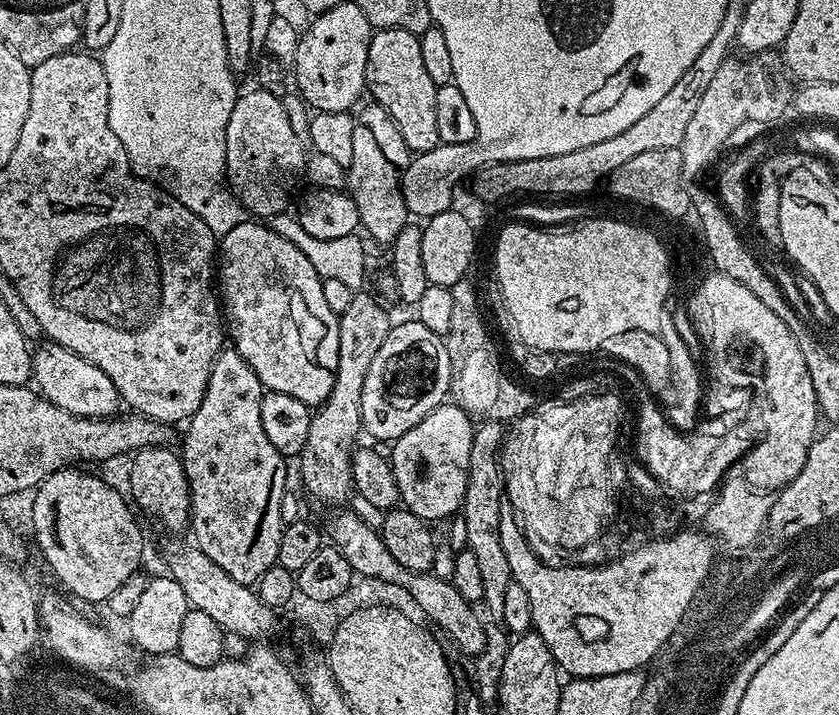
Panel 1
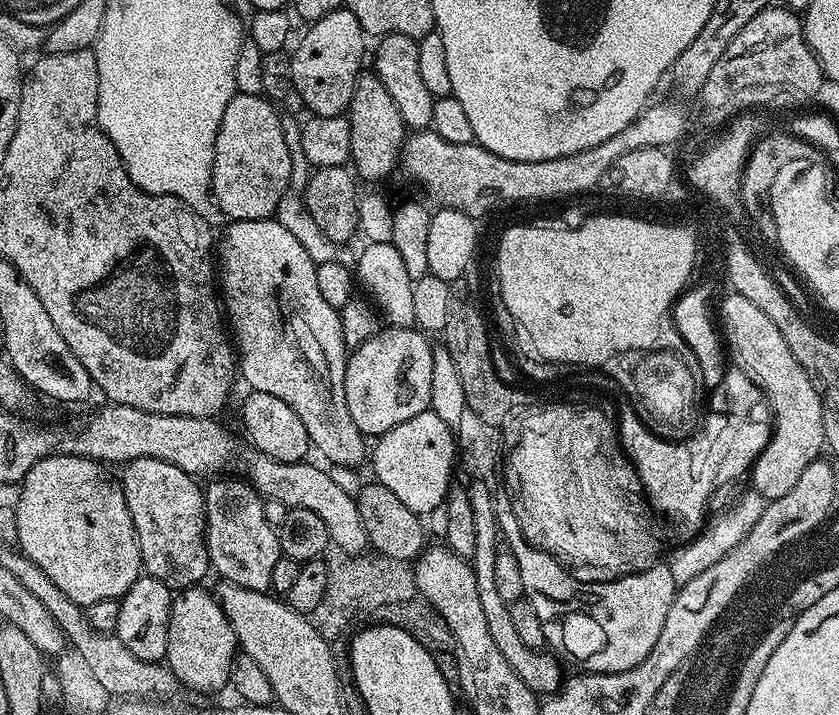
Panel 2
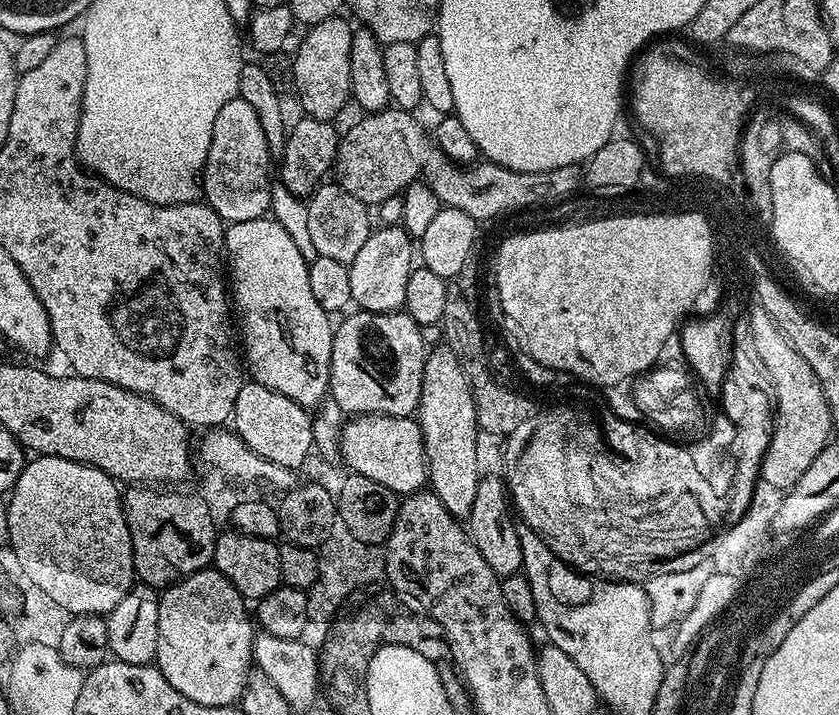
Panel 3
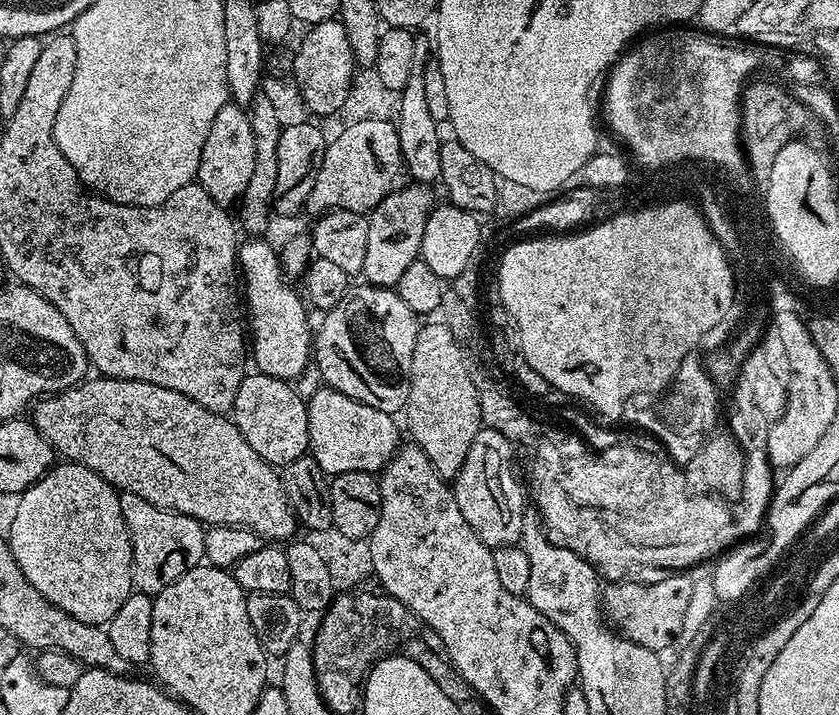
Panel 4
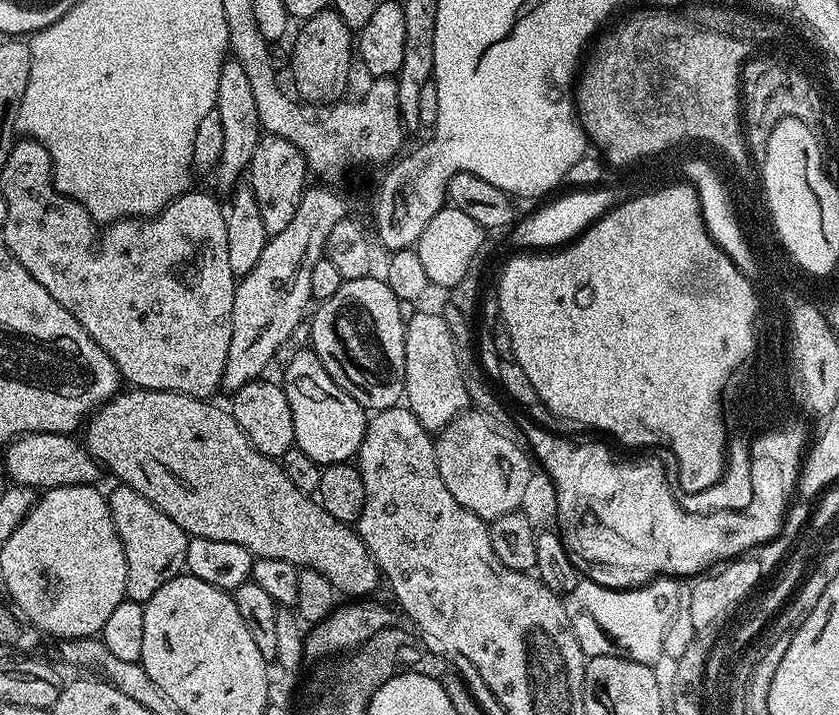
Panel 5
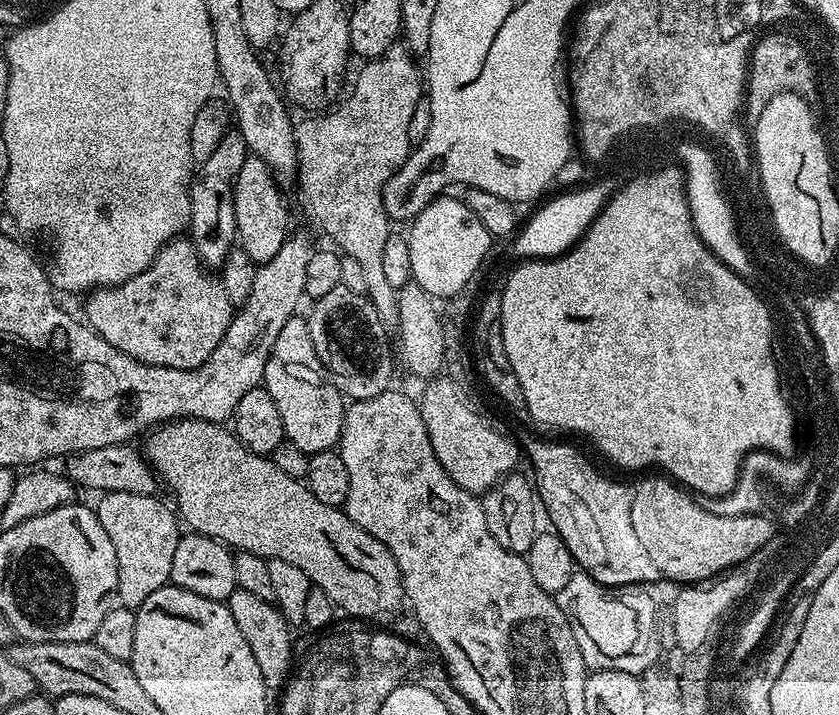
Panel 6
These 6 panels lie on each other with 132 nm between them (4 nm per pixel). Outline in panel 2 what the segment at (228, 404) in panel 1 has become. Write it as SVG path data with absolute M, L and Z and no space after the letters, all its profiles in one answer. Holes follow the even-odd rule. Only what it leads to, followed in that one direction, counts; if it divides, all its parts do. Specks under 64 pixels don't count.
M216 478L204 488L204 536L208 539L208 562L220 580L268 592L274 578L274 562L282 555L276 528L266 522L264 497L247 479Z

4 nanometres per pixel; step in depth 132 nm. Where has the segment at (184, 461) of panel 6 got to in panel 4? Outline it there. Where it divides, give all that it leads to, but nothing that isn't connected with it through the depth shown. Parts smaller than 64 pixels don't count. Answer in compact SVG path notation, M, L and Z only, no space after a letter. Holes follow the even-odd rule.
M97 375L96 380L92 379L85 379L83 382L75 384L73 388L67 388L35 401L34 407L31 409L33 412L30 412L30 419L42 434L42 438L46 438L53 450L65 461L73 464L85 464L87 468L97 472L107 484L112 485L120 492L138 494L138 498L146 498L146 502L159 508L193 516L195 520L200 521L205 526L213 524L243 526L243 528L254 530L268 542L288 542L297 535L298 521L296 515L292 513L290 502L286 498L281 473L273 465L266 463L262 458L258 458L258 454L254 454L250 442L246 442L246 438L242 438L238 426L227 415L206 410L206 406L198 406L198 402L186 398L186 394L178 394L178 390L166 390L166 386L154 386L150 382L138 382L137 380L115 380L109 376L101 375Z

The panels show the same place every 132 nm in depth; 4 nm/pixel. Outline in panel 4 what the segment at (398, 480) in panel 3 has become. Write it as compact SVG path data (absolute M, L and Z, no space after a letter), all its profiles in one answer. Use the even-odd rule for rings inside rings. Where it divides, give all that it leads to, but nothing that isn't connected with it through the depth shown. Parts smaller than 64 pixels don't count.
M320 386L312 397L310 395L307 397L306 403L308 405L308 452L330 478L347 472L379 473L391 460L401 443L400 432L392 421L395 419L391 412L374 410L374 406L366 406L327 386Z

